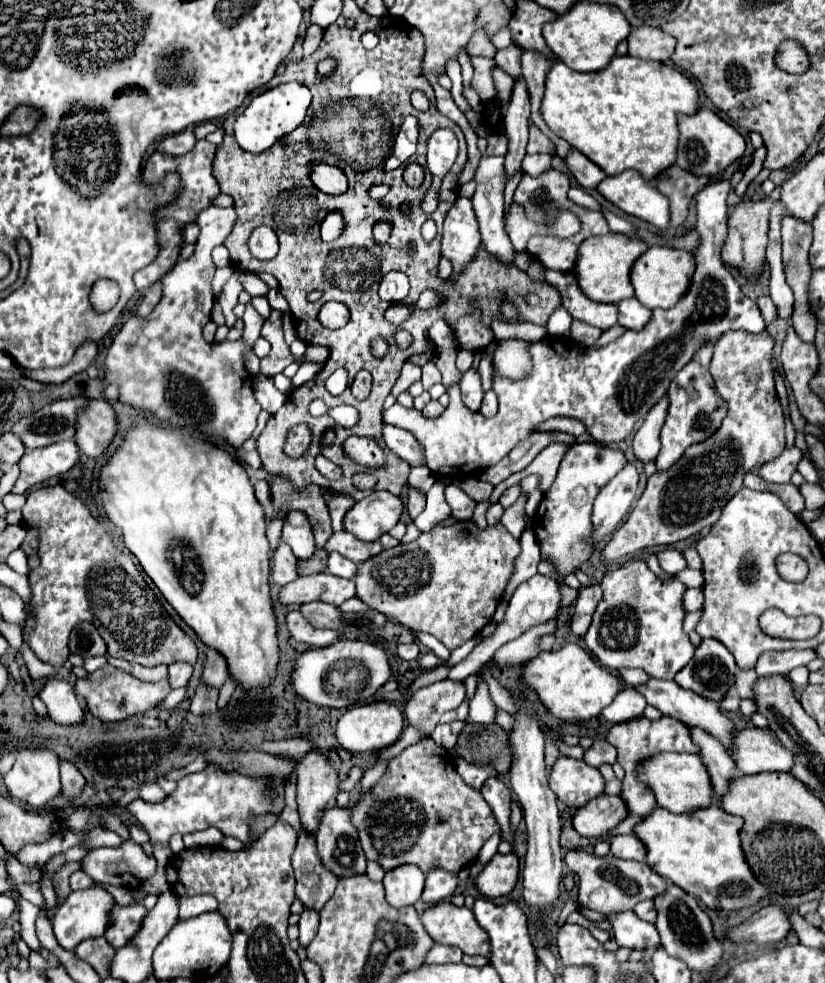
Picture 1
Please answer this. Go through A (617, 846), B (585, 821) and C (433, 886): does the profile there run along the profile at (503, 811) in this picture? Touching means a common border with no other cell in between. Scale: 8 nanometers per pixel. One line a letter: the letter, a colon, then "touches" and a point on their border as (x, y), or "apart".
A: apart
B: apart
C: apart

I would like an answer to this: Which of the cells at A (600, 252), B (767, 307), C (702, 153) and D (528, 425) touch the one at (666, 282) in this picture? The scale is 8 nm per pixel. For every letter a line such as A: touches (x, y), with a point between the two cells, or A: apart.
A: touches (630, 270)
B: apart
C: apart
D: touches (688, 286)

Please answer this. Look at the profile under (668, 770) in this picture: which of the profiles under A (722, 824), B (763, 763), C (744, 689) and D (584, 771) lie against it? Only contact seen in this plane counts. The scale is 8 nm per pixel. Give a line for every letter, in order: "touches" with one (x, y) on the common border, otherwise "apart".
A: touches (687, 811)
B: apart
C: apart
D: apart

